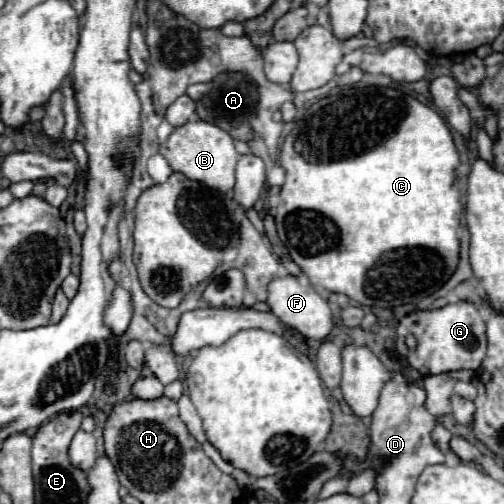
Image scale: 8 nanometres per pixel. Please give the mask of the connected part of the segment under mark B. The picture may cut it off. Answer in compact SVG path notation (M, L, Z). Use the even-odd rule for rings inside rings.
M193 119L175 127L169 139L159 147L159 153L169 161L173 171L183 173L191 181L199 181L223 193L231 191L235 185L235 163L239 159L239 153L235 151L235 139L213 123Z

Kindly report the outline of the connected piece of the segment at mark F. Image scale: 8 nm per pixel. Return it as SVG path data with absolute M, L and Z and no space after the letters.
M285 275L285 277L279 277L279 279L271 281L269 283L269 299L267 299L267 305L271 307L271 311L285 325L297 329L307 339L325 341L327 335L331 335L331 331L333 331L333 317L331 317L329 303L307 281L303 281L303 279Z

